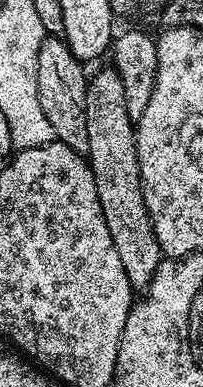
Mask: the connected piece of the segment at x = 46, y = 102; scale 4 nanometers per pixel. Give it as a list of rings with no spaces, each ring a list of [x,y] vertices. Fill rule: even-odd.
[[[44,38],[37,53],[37,97],[41,101],[41,109],[45,109],[49,125],[53,125],[56,140],[69,145],[69,149],[79,155],[86,156],[89,133],[85,130],[85,97],[89,75],[83,72],[83,67],[84,64],[73,57],[69,45],[62,38]]]

